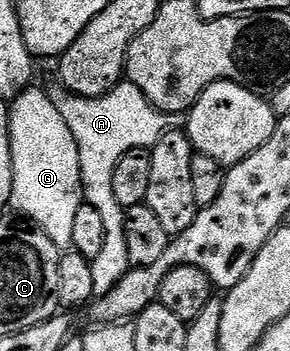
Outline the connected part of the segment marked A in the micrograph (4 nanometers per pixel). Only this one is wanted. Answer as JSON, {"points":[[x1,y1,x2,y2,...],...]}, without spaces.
{"points":[[121,81,110,93,102,97,87,99,65,91,63,86,56,85,50,91,54,106,74,133,74,141,78,141,78,157,84,182,84,197,94,209,98,209,102,221,106,224,106,245,102,245,102,253,91,260,94,273,94,289,97,296,108,295,126,272,130,270,126,253,126,229,124,213,126,208,118,205,118,197,114,195,114,169,122,157,131,151,151,149,168,131,179,131,185,126,184,115,165,115,154,107,132,83]]}

